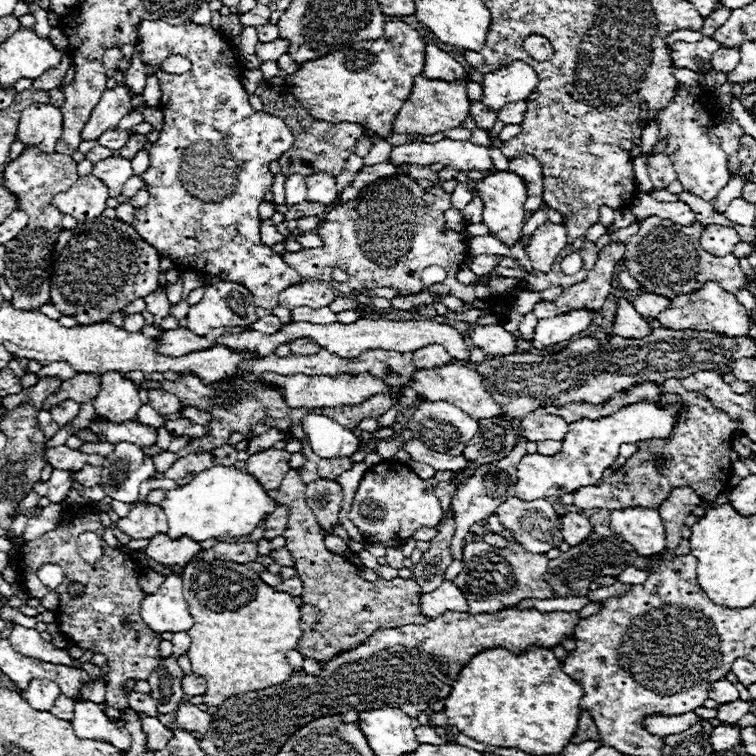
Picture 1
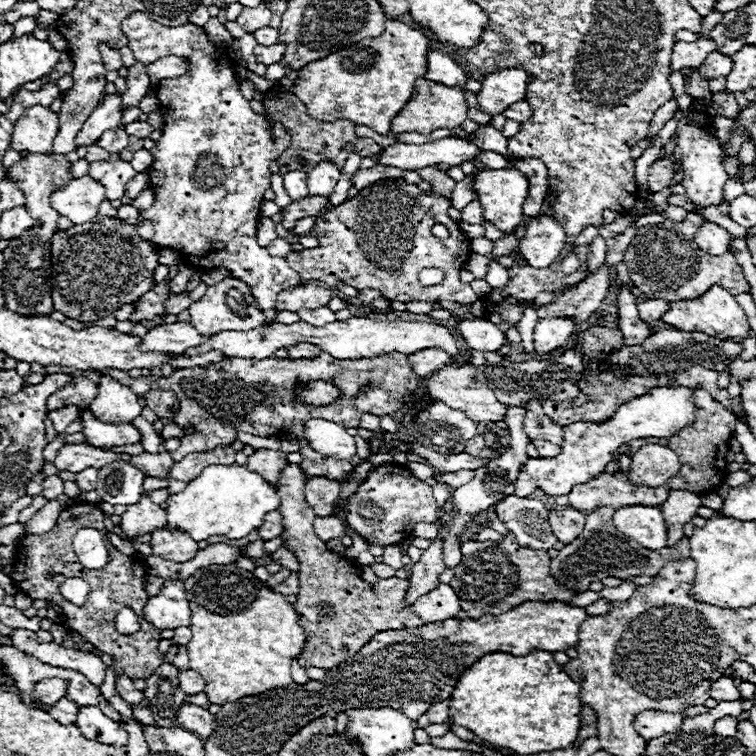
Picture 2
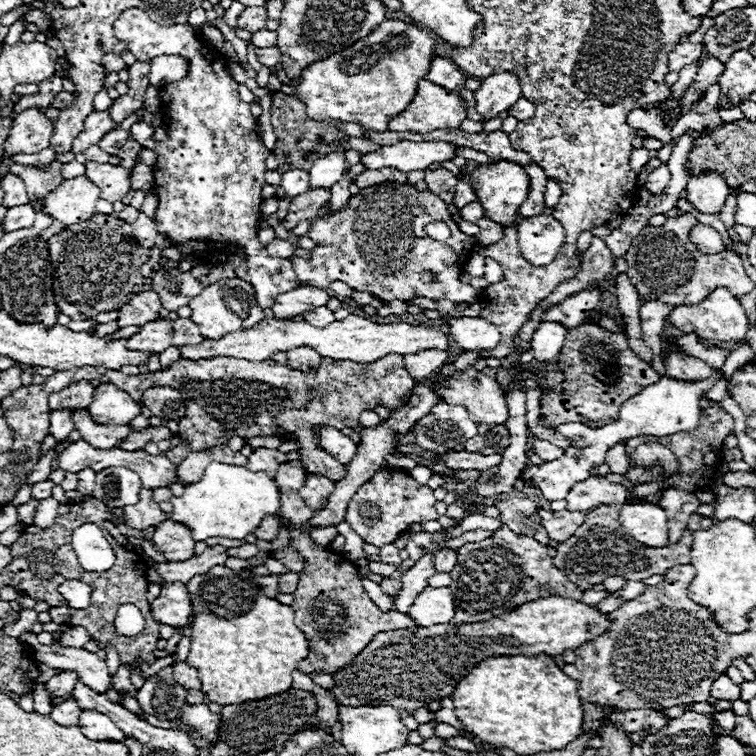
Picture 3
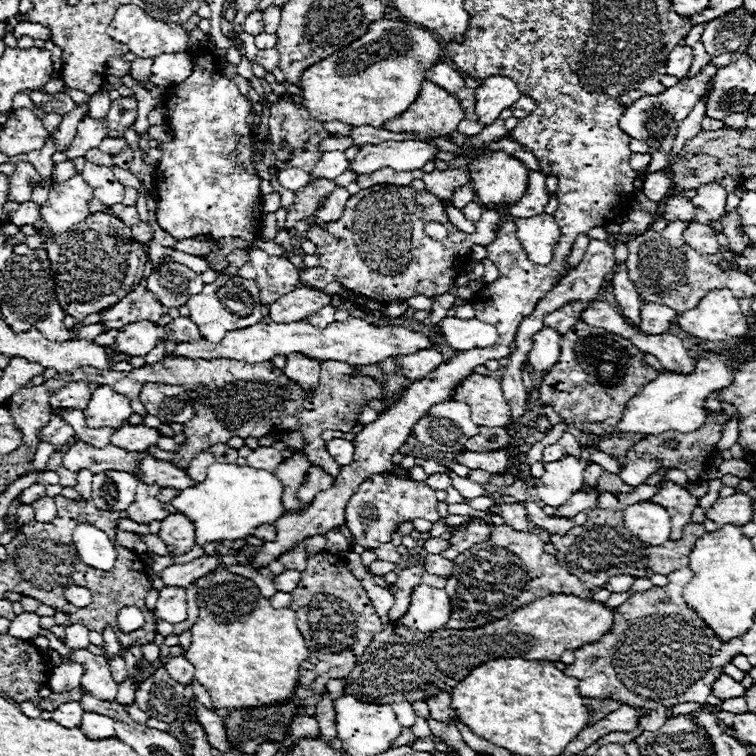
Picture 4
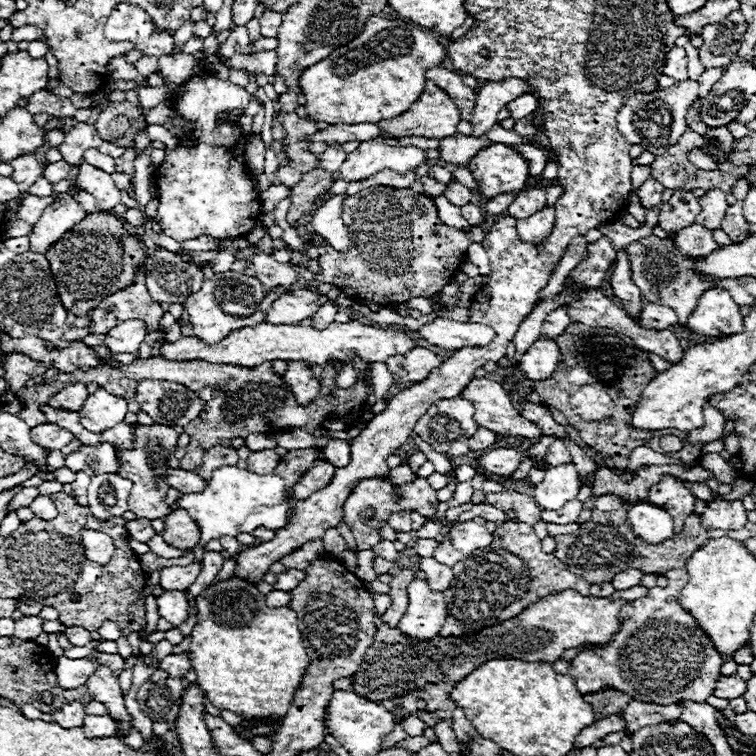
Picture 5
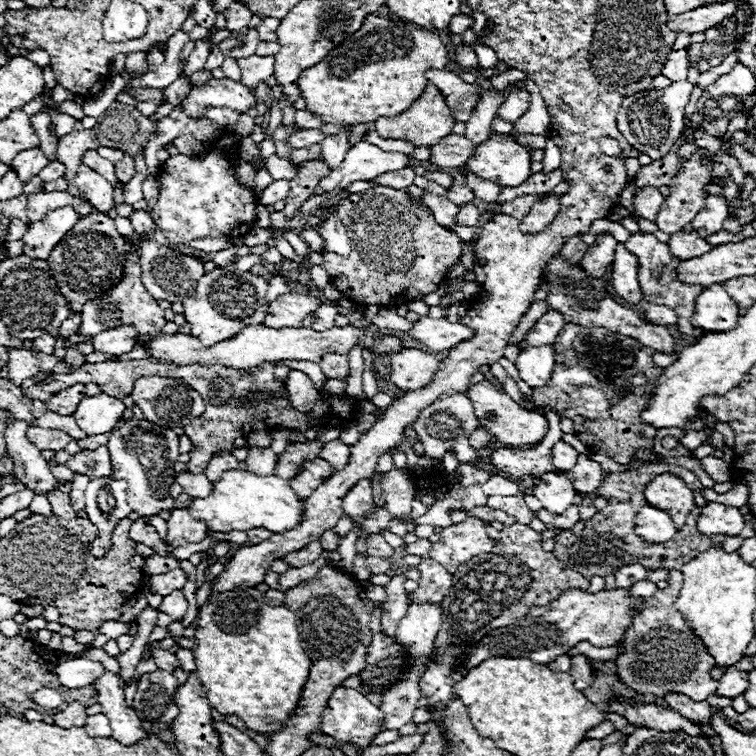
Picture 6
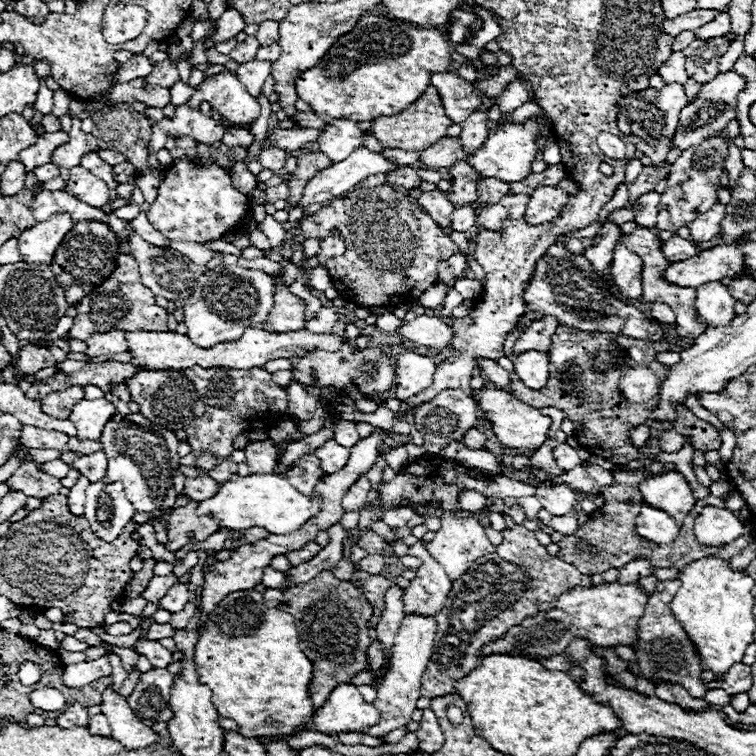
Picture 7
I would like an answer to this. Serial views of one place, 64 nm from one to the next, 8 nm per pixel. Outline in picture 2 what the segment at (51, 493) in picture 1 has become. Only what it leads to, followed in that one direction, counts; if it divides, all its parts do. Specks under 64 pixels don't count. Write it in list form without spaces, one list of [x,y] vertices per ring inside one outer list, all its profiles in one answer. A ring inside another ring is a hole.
[[[54,474],[54,476],[48,476],[46,480],[42,480],[42,486],[44,486],[44,498],[48,500],[58,500],[58,496],[64,492],[64,480]]]

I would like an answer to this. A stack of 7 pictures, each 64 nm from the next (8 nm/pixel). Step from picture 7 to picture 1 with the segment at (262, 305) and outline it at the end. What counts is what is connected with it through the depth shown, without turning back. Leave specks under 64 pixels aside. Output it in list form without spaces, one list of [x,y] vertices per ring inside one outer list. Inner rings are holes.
[[[216,282],[212,286],[206,286],[206,292],[204,292],[204,296],[198,304],[190,306],[190,310],[188,310],[188,328],[192,328],[192,332],[198,334],[198,336],[204,336],[208,330],[220,328],[220,326],[242,326],[244,328],[244,326],[258,320],[254,310],[256,310],[254,298],[242,284]]]

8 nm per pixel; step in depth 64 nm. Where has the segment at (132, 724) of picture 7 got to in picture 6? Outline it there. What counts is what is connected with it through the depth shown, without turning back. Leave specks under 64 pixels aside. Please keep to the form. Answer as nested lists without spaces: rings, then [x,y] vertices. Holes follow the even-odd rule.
[[[106,670],[100,678],[92,682],[92,686],[98,692],[98,704],[102,706],[102,712],[108,716],[108,720],[112,720],[112,738],[128,746],[142,740],[144,730],[140,726],[140,718],[124,702],[120,676]]]

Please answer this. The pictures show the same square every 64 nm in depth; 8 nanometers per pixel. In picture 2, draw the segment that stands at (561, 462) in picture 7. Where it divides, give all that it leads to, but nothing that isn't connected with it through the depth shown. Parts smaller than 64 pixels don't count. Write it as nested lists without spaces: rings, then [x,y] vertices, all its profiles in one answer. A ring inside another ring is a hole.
[[[536,440],[534,446],[536,446],[536,450],[538,450],[538,456],[546,456],[546,458],[558,456],[558,454],[562,452],[562,446],[552,444],[552,442],[546,442],[546,440]]]

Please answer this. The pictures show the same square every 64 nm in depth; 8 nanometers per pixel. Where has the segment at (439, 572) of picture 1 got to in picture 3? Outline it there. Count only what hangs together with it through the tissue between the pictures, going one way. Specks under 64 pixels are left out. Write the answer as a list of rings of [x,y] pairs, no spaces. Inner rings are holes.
[[[426,550],[426,554],[402,576],[402,590],[396,598],[396,610],[408,612],[414,604],[416,596],[428,586],[428,578],[436,574],[434,568],[434,550]]]

